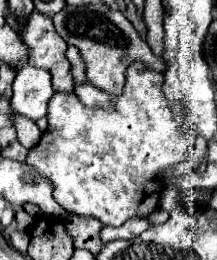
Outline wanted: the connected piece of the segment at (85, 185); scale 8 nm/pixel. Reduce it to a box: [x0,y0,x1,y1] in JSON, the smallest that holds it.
[24,62,194,226]

